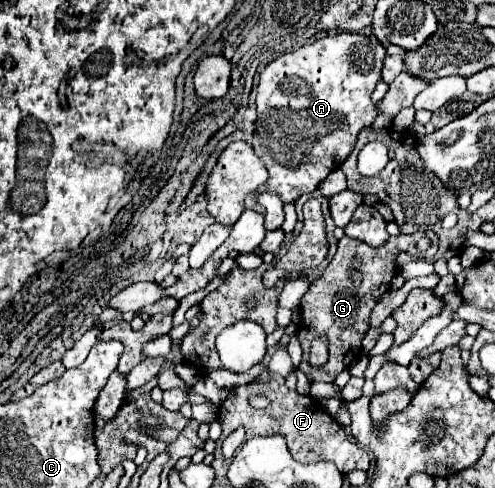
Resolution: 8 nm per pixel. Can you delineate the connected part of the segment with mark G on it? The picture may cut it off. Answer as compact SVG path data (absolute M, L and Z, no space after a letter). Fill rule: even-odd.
M418 231L414 235L398 235L398 237L390 237L390 241L384 247L370 247L364 241L356 241L350 237L342 237L338 241L338 251L334 255L334 259L330 261L330 265L320 273L318 279L312 281L308 293L302 297L300 301L300 327L298 327L298 339L302 345L302 353L306 355L306 359L302 359L302 363L298 365L298 369L310 379L310 381L326 381L326 383L334 383L336 375L342 373L346 367L354 365L360 357L360 345L364 335L370 329L370 313L376 305L376 301L390 289L390 281L396 275L396 257L402 251L421 257L422 252L416 243L418 239L429 237L431 239L431 248L423 253L423 257L431 259L438 251L438 236L434 231ZM358 259L360 261L360 275L362 275L362 283L358 287L352 285L352 281L348 279L348 271L350 271L350 261ZM316 337L328 337L328 351L330 351L330 361L326 363L326 367L322 369L312 369L308 363L308 355L310 355L310 343Z

